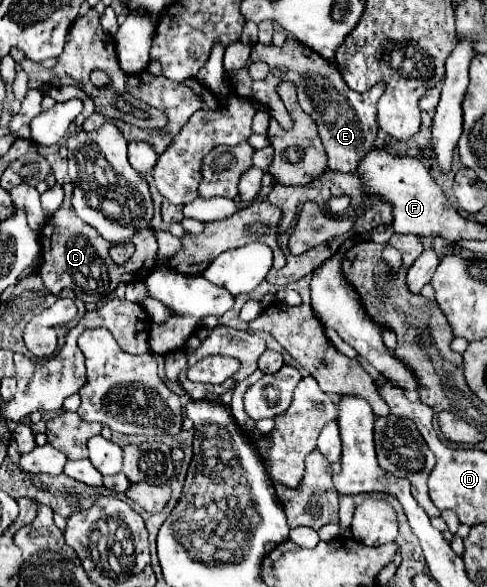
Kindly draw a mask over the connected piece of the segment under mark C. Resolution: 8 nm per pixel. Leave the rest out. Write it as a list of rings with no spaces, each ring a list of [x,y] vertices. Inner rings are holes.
[[[63,184],[65,190],[65,200],[61,204],[61,208],[49,218],[49,222],[43,228],[43,236],[41,236],[41,264],[37,268],[37,272],[41,274],[45,288],[51,294],[59,294],[63,288],[73,290],[83,302],[99,302],[99,300],[107,300],[119,282],[141,282],[145,280],[153,266],[157,264],[157,240],[153,230],[143,230],[139,234],[135,234],[131,238],[131,244],[135,246],[133,256],[125,262],[125,264],[115,264],[109,256],[109,248],[111,242],[107,242],[103,236],[99,236],[99,232],[81,222],[71,206],[71,194],[73,194],[73,184]]]

